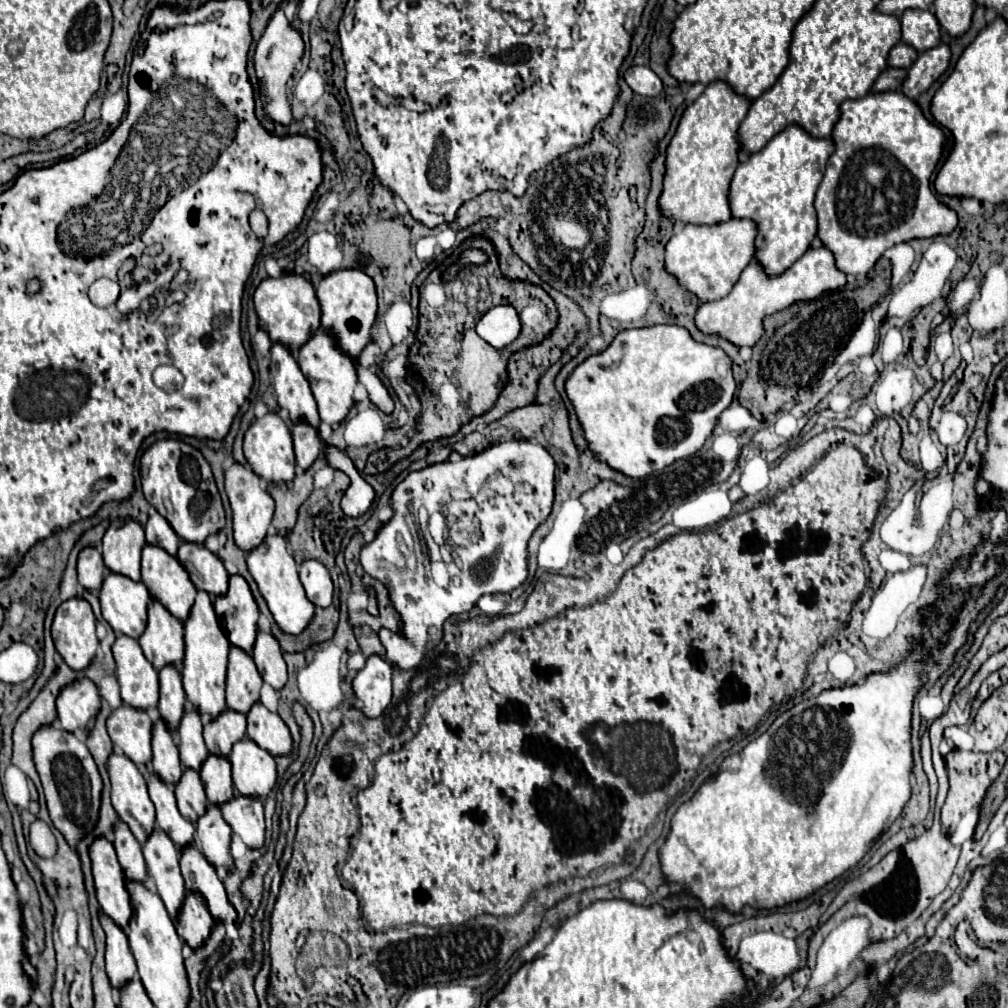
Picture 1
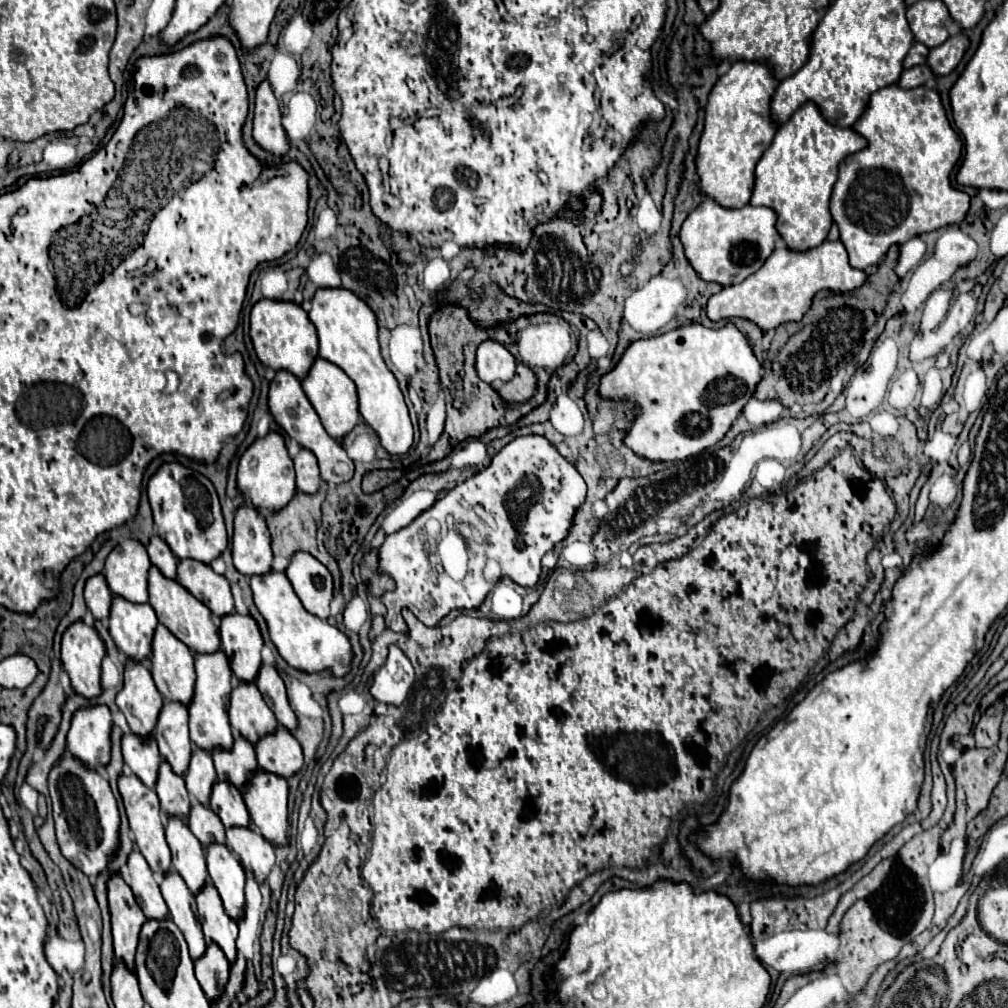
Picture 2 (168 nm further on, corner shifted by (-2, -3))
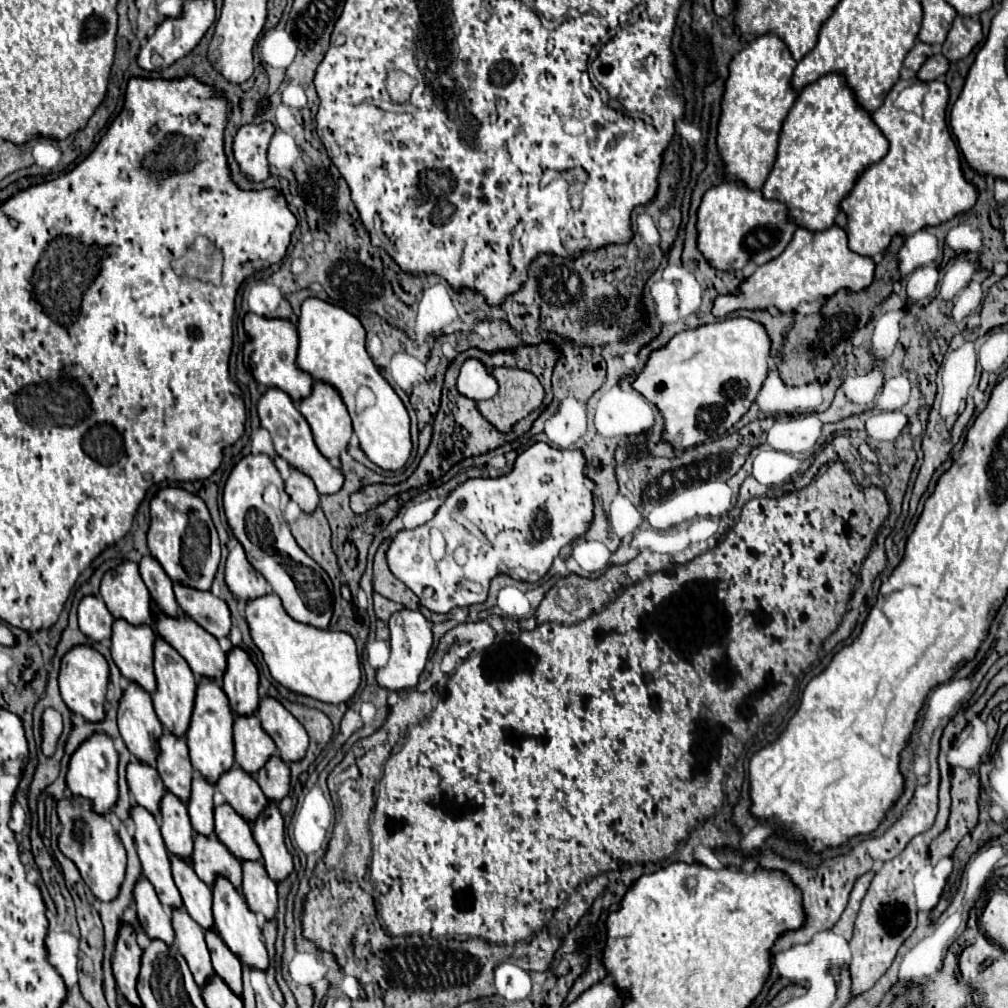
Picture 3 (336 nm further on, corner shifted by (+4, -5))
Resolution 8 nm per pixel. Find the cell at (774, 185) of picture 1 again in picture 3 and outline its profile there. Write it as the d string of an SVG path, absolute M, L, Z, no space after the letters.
M830 73L808 87L804 87L794 101L778 141L778 153L774 167L762 187L762 195L766 199L776 199L788 207L788 219L802 229L808 231L824 231L834 225L834 217L838 215L840 207L838 201L852 189L856 177L872 163L880 161L888 151L888 141L880 133L880 129L872 123L870 115L860 109L854 101L852 91L844 85L844 79L836 73Z

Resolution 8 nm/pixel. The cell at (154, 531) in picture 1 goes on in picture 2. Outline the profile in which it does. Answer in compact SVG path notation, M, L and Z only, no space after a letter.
M154 535L148 543L148 557L150 557L150 563L154 567L160 569L160 573L168 579L176 579L176 559L170 551L170 547L166 547L166 543L162 543L162 539L158 539L158 535Z

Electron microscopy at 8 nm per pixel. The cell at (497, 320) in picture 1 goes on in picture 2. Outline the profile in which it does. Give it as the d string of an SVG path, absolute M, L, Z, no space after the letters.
M484 341L476 353L476 373L478 377L492 385L496 381L510 381L514 377L516 359L496 341Z

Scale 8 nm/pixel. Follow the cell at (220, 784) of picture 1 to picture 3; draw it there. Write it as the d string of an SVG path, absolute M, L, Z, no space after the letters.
M228 803L214 809L214 833L240 861L260 859L260 847L256 845L250 825Z

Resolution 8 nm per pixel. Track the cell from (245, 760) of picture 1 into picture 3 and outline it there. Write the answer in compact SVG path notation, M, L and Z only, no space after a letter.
M268 801L264 811L252 821L252 833L262 851L268 875L274 881L286 879L294 865L284 843L284 819L276 801Z

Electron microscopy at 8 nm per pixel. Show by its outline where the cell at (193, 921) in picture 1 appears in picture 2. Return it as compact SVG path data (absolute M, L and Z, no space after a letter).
M210 943L204 957L194 961L194 967L196 967L196 979L206 997L210 1001L218 999L230 975L230 963L222 955L222 949L216 943Z

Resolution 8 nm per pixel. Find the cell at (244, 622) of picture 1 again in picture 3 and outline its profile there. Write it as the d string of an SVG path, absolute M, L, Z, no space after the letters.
M232 647L228 651L222 689L234 713L248 715L258 709L258 669L242 647Z

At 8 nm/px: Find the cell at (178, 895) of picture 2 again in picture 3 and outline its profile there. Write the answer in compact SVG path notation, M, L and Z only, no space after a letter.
M182 907L172 909L172 927L176 935L174 947L184 955L196 983L202 987L214 973L210 953L204 941L204 929L200 929L200 925L196 925L196 921L192 921L192 917L188 917L186 909Z

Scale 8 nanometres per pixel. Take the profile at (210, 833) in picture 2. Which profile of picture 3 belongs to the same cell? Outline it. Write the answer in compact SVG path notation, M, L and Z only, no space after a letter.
M196 835L194 837L194 853L192 867L196 875L212 887L216 873L224 873L240 889L242 885L242 867L240 861L224 847L224 843L216 835Z

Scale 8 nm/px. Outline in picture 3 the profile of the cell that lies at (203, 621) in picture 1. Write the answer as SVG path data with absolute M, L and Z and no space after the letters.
M200 677L190 727L186 731L186 743L190 749L190 761L192 761L194 771L198 771L210 783L216 783L220 773L228 771L234 763L232 723L234 723L232 707L230 707L228 697L224 697L224 691L220 689L220 683L210 677Z

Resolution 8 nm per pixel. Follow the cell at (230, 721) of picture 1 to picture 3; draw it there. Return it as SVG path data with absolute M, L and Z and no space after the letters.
M240 765L224 771L216 781L216 789L246 821L254 821L268 801L254 775L240 769Z

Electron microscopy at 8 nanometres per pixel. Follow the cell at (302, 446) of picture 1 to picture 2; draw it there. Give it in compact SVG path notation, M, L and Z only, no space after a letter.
M300 449L300 453L294 459L296 467L296 487L302 493L318 493L322 479L318 471L318 463L314 455L308 449Z

